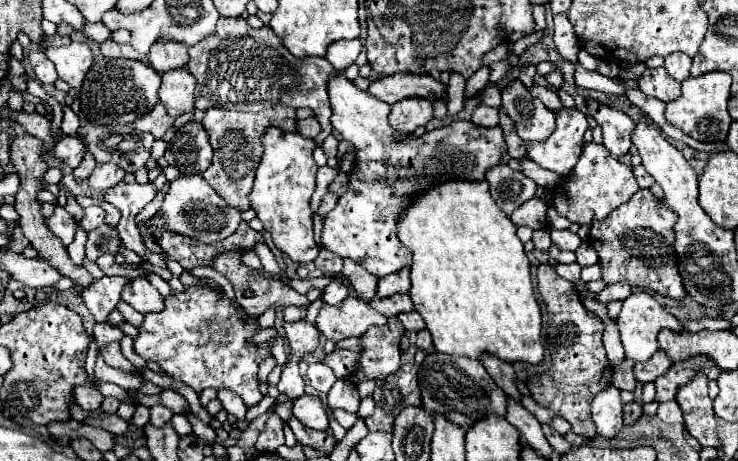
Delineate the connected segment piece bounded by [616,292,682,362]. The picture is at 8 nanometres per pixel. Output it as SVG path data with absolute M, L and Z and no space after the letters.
M634 292L630 294L624 302L622 302L622 310L616 318L618 328L620 328L620 340L624 346L624 352L628 358L636 360L636 362L646 362L656 350L658 350L658 342L656 336L662 328L672 328L672 330L680 330L680 322L678 318L674 318L672 314L668 314L650 294L646 292Z

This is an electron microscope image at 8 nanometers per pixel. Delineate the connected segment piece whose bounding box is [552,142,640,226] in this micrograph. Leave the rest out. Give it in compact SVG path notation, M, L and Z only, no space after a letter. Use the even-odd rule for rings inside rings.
M586 142L574 170L568 174L568 178L560 186L552 190L552 206L560 216L566 216L570 222L590 226L594 218L598 220L606 218L608 212L628 202L636 190L640 188L628 164L624 164L622 160L614 160L614 156L606 152L606 146L596 142Z

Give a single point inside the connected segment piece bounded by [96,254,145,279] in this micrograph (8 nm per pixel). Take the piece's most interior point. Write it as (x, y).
(108, 265)

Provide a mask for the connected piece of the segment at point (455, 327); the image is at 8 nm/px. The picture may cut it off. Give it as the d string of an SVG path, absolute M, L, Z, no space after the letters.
M442 180L432 184L430 190L410 196L398 214L398 238L412 250L412 288L408 294L414 310L424 318L438 352L480 358L480 354L488 350L506 362L542 362L542 320L530 280L530 262L516 236L516 226L494 204L486 180L478 184L472 180Z

